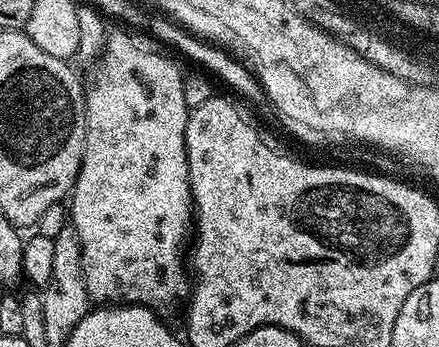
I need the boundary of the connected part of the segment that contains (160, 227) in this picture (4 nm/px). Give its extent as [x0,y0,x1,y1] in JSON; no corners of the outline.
[70,32,194,311]

